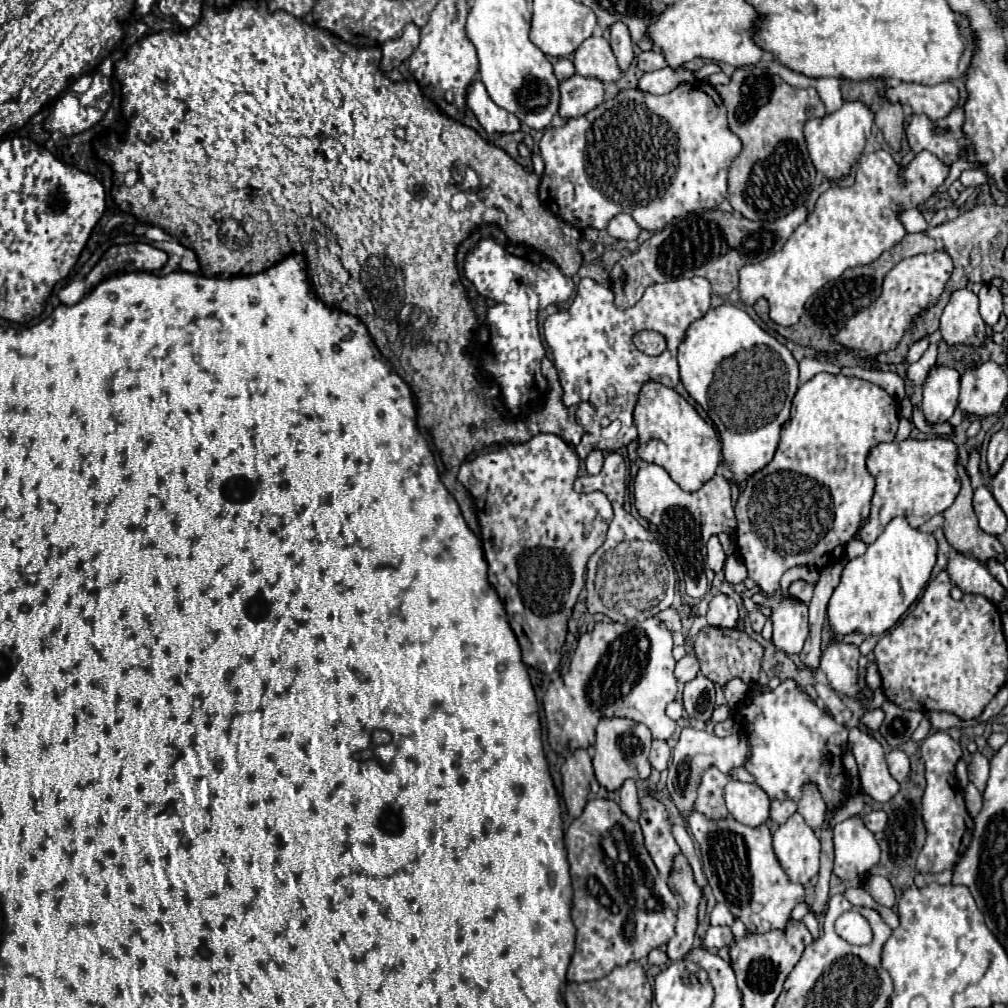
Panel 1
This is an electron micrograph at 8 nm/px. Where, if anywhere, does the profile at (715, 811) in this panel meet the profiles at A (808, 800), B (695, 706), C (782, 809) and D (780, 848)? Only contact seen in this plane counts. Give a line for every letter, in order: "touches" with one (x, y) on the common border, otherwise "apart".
A: apart
B: apart
C: apart
D: apart

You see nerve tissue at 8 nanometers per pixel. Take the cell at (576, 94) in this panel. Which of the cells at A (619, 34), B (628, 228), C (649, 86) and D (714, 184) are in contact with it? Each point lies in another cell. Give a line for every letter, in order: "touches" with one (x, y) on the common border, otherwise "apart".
A: apart
B: apart
C: apart
D: touches (586, 112)

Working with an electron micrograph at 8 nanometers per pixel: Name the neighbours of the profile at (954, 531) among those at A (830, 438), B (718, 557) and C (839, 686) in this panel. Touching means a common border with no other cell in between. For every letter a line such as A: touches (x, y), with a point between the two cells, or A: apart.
A: apart
B: apart
C: apart

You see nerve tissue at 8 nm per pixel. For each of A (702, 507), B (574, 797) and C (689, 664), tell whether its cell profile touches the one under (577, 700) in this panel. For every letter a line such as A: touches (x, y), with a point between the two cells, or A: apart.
A: apart
B: touches (575, 750)
C: touches (674, 674)

